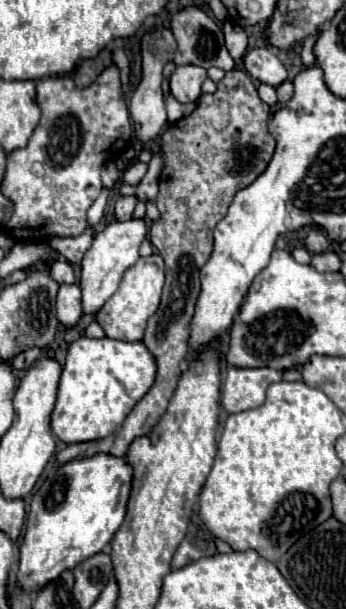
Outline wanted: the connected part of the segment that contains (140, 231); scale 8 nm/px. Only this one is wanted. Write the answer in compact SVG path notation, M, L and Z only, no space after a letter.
M129 219L129 221L115 221L109 223L103 231L99 231L93 237L91 247L83 255L81 261L81 277L79 277L79 287L83 291L83 313L85 315L95 315L105 301L117 291L123 273L137 263L139 257L139 245L147 235L147 225L143 219Z

